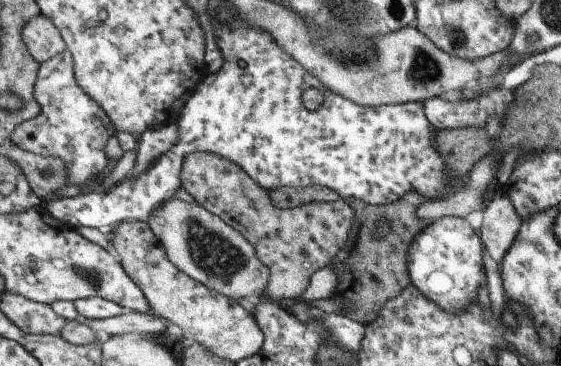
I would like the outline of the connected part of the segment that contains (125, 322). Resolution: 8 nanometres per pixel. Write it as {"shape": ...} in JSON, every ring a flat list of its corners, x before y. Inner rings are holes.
{"shape":[[126,309,122,315,106,319,85,319,79,316,77,320,88,325,100,341,109,342,114,336,126,334,162,335,168,331,168,320,151,312]]}

